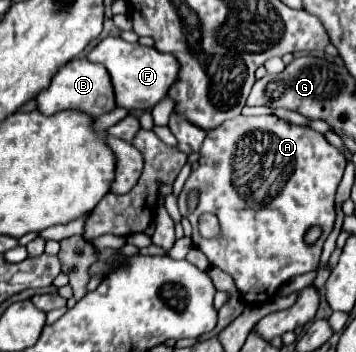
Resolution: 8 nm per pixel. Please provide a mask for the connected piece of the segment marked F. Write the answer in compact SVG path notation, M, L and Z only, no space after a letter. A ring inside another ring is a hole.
M103 38L87 58L91 62L101 62L109 70L115 86L117 106L123 106L129 112L151 110L155 104L167 98L171 84L175 84L175 78L179 78L179 60L175 60L175 56L163 54L157 48L125 42L123 38Z

